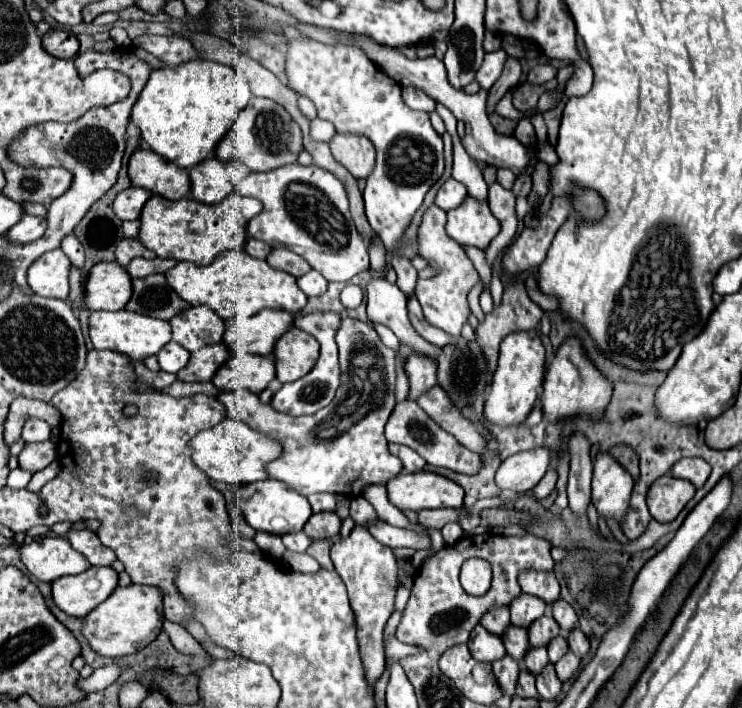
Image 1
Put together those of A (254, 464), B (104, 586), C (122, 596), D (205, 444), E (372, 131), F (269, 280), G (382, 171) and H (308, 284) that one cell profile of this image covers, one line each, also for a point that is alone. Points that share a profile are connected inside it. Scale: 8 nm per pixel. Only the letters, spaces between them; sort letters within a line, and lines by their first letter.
A D
B
C
E G
F
H

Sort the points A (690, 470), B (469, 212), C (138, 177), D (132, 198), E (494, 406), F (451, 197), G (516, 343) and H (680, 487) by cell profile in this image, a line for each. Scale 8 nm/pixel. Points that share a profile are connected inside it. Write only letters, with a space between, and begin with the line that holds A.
A
B
C
D
E G
F
H

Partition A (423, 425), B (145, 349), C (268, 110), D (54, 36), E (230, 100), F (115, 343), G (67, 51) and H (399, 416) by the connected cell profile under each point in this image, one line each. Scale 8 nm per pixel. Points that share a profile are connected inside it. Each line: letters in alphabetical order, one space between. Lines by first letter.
A H
B F
C
D G
E

